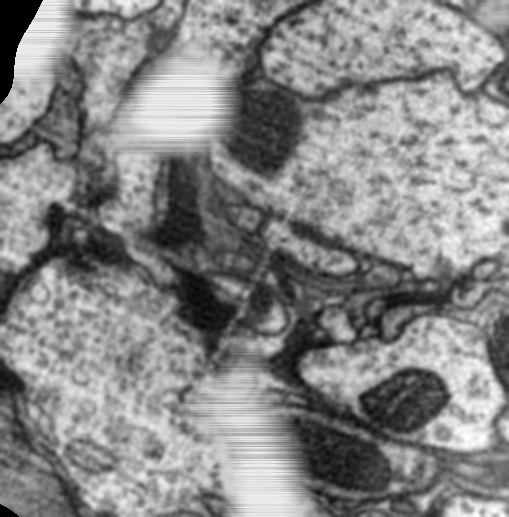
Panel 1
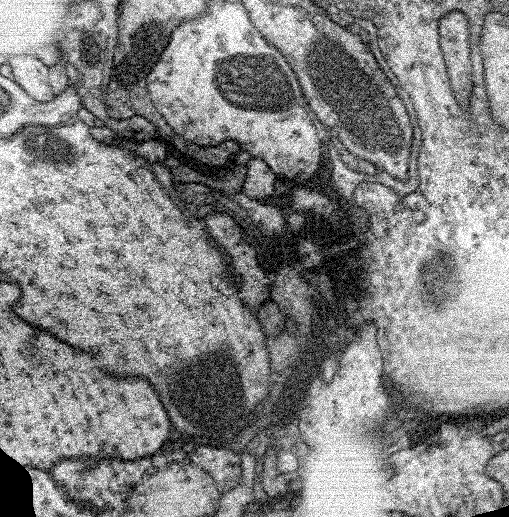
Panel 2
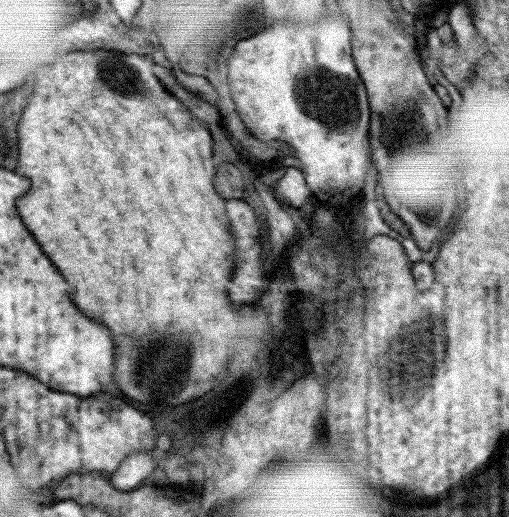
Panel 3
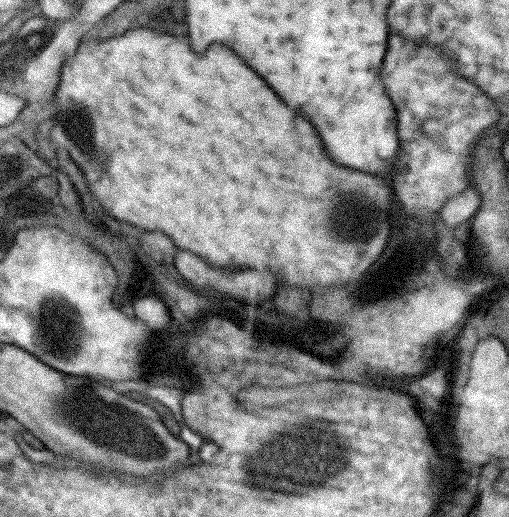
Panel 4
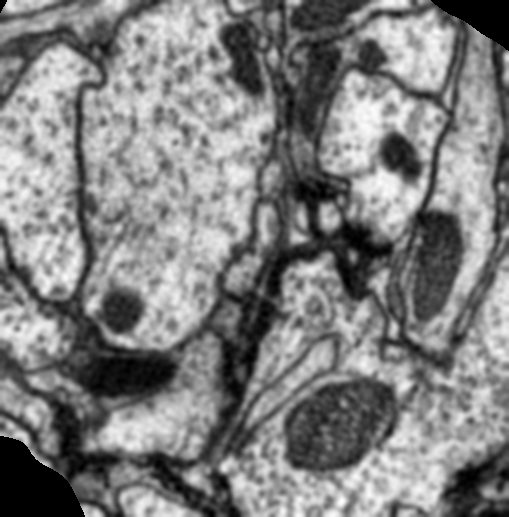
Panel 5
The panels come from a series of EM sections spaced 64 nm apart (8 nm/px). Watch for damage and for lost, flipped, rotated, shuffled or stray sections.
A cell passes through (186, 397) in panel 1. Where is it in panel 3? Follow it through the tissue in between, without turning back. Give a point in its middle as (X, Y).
(424, 274)

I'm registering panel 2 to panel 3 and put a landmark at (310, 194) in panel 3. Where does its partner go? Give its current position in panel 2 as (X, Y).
(278, 177)

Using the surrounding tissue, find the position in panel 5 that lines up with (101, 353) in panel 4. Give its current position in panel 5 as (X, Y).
(389, 206)

